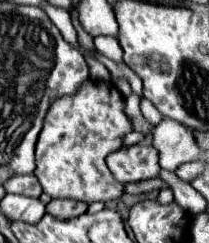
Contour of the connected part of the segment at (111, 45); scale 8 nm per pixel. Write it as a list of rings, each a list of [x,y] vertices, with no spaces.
[[[100,35],[100,37],[94,39],[94,45],[108,59],[112,59],[116,63],[122,63],[122,49],[120,49],[116,37],[104,37],[104,35]]]

